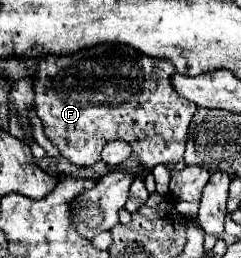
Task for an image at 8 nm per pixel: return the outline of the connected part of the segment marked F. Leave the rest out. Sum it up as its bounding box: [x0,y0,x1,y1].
[35,44,197,170]

